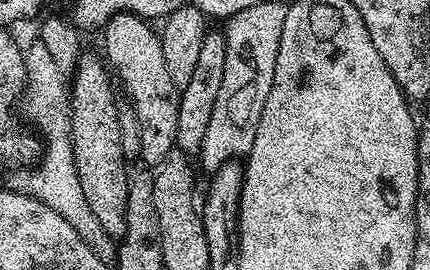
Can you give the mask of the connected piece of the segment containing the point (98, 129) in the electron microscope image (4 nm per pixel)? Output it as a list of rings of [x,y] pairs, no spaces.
[[[88,51],[79,54],[78,64],[70,78],[71,142],[77,179],[81,183],[81,195],[85,195],[85,203],[89,203],[105,235],[122,239],[127,230],[127,200],[131,183],[127,165],[123,162],[123,128],[119,122],[121,108],[115,103],[115,93],[111,90],[111,79],[107,73],[108,66],[100,54],[99,57]]]

